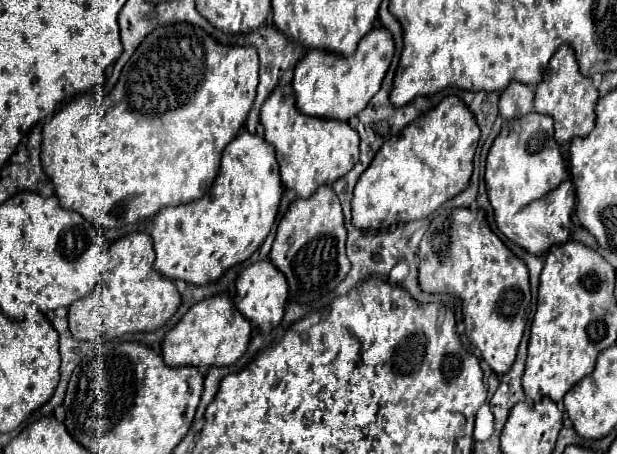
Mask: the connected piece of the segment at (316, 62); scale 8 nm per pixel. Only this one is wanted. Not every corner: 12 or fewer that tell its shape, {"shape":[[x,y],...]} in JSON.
{"shape":[[386,28],[348,58],[310,50],[292,88],[308,116],[364,110],[394,56]]}

